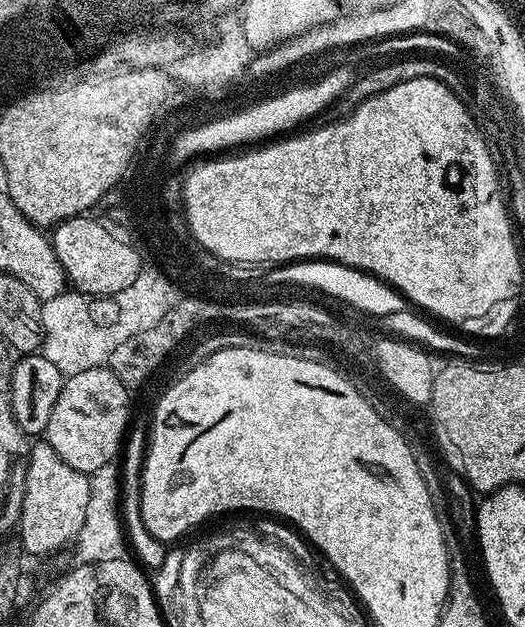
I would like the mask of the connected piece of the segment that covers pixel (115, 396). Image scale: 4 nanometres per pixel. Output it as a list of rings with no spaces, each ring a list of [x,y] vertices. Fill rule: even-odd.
[[[110,368],[83,371],[66,378],[49,415],[45,430],[47,444],[69,463],[69,467],[88,475],[112,464],[127,433],[127,420],[131,417],[130,396],[127,386]]]

